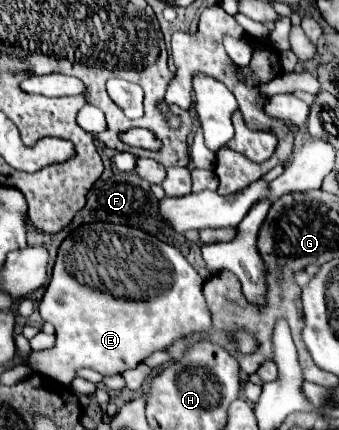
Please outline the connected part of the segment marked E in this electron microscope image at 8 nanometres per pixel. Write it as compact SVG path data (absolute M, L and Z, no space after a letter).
M92 222L74 230L60 246L50 284L40 300L40 316L56 328L56 342L44 352L28 356L30 368L64 386L76 378L76 370L92 368L102 376L116 376L136 368L150 354L168 350L176 340L202 334L210 338L214 326L202 294L204 280L188 264L182 252L158 238L130 226Z

